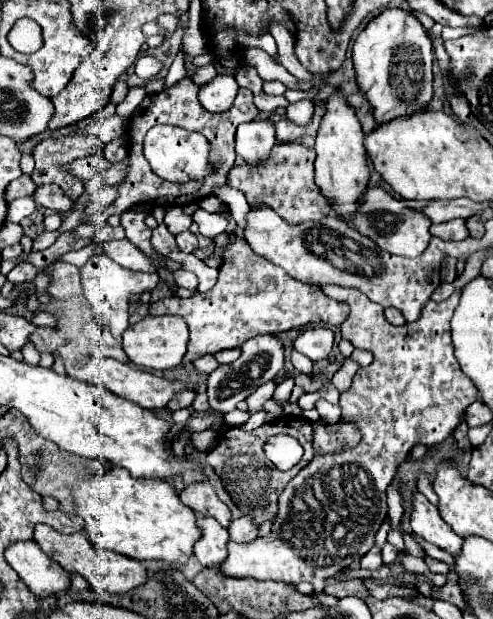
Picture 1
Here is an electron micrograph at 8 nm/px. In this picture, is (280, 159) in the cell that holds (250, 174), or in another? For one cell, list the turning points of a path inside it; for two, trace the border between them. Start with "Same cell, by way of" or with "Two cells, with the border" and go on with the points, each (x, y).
Same cell, by way of (261, 181), (270, 164)

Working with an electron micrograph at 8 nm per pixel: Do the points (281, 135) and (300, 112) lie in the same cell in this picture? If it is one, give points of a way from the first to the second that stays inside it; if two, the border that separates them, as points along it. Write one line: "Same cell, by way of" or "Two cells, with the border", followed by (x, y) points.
Two cells, with the border (285, 118), (288, 118), (290, 121), (293, 121), (294, 123), (300, 125), (307, 125), (312, 120), (315, 107)

